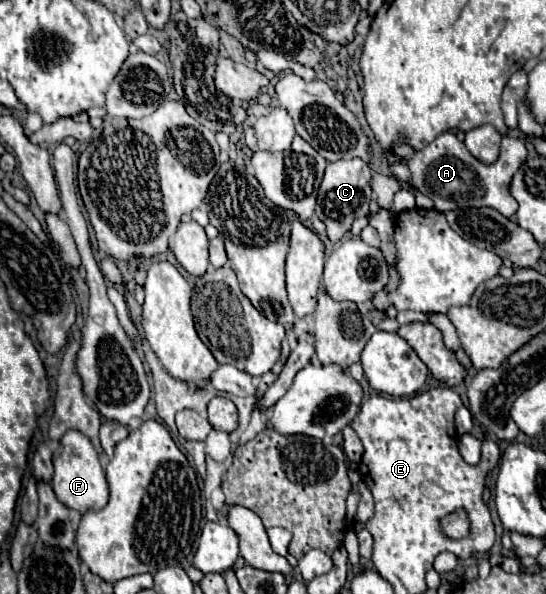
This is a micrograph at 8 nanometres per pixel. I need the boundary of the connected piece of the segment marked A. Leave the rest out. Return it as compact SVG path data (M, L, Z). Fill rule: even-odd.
M443 132L439 134L431 144L427 144L423 150L415 152L409 158L395 156L393 150L385 150L385 160L389 166L393 164L405 164L407 170L411 172L411 180L407 182L411 188L417 188L421 194L429 196L435 204L435 210L439 212L449 212L455 208L481 208L489 206L501 212L503 216L511 218L517 212L517 202L509 192L509 184L517 168L525 162L527 148L519 138L503 136L501 140L501 156L495 164L487 166L473 158L465 144L457 140L453 132Z

